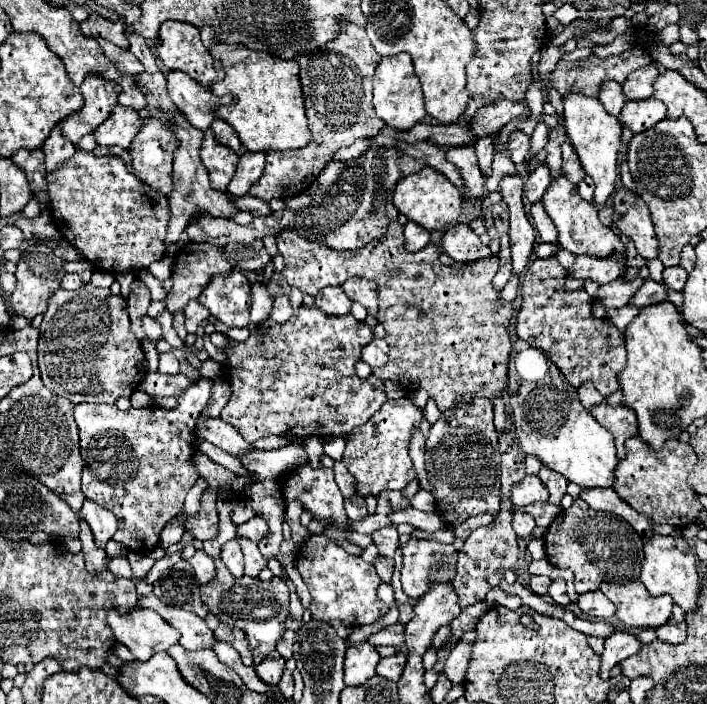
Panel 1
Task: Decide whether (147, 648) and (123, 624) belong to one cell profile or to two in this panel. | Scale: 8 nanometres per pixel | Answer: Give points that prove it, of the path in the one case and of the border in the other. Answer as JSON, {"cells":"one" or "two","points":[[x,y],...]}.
{"cells":"one","points":[[140,634]]}

